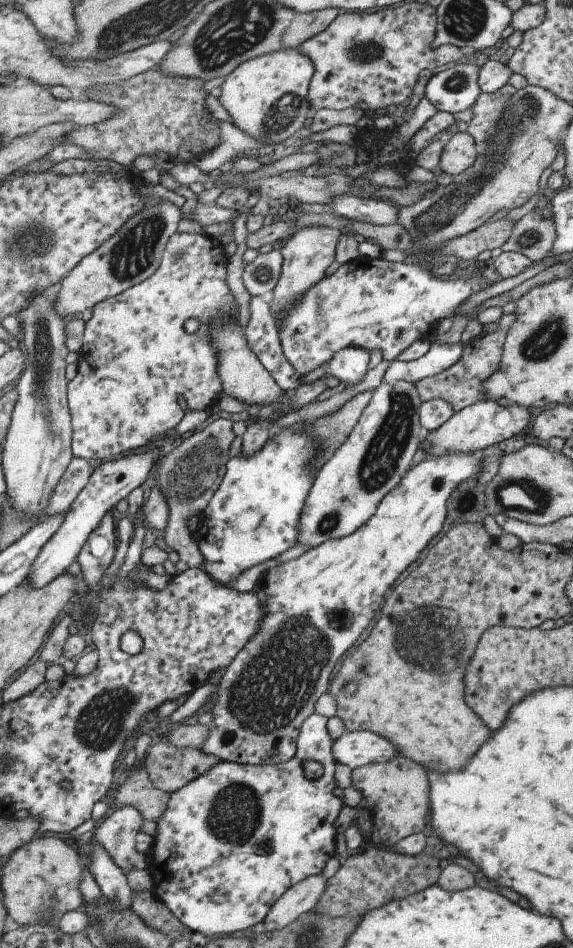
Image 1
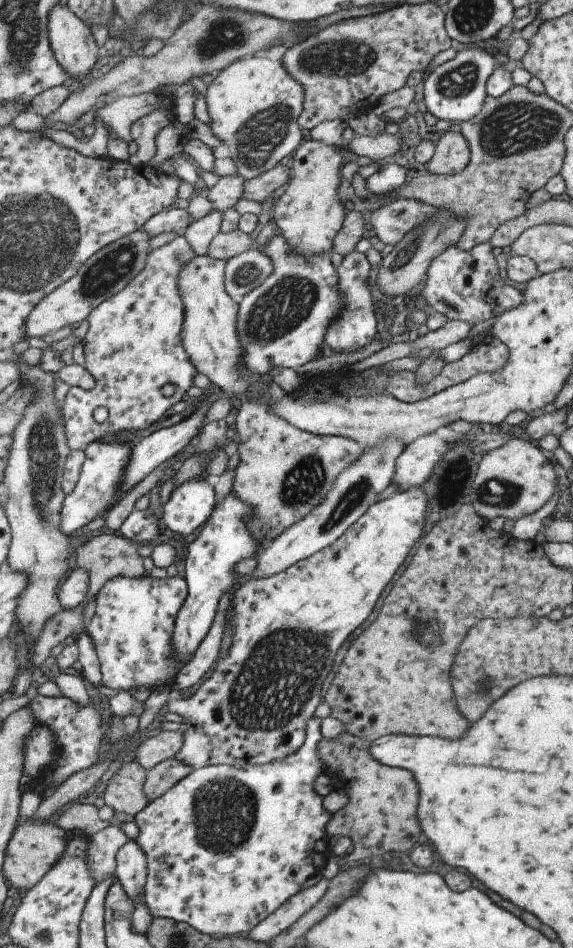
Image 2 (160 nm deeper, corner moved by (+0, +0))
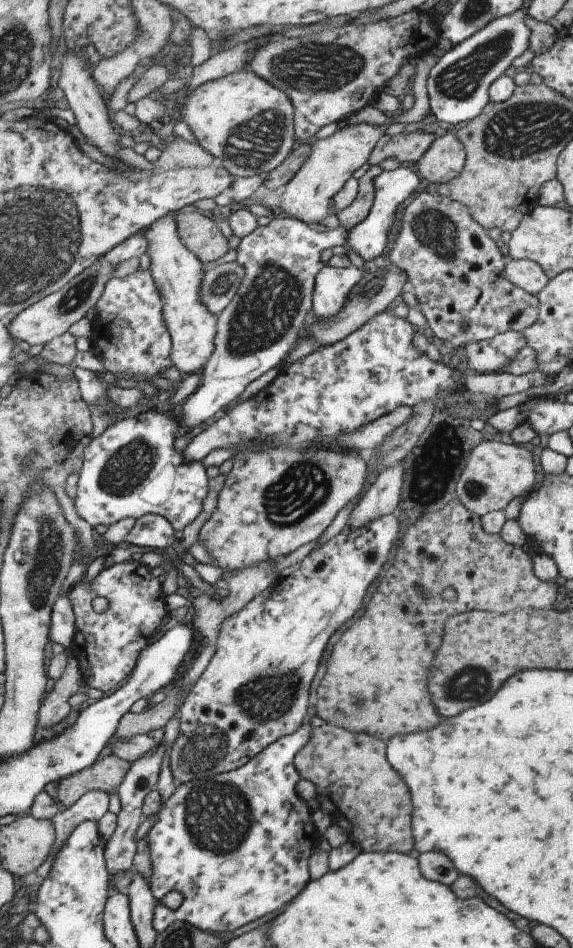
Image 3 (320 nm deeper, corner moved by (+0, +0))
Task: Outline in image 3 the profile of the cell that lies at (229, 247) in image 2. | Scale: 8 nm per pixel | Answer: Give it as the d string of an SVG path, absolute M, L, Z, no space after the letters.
M189 208L176 213L175 217L182 241L202 263L217 262L229 252L229 242L210 214Z

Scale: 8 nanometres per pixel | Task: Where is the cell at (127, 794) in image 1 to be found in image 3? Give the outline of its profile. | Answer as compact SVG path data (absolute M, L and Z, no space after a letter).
M105 755L90 767L69 775L52 788L55 798L62 806L73 806L86 792L101 789L118 792L120 784L128 775L131 763L115 755Z

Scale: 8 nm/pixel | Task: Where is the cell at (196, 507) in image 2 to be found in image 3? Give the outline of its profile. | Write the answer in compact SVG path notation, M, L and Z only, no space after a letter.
M145 408L137 416L129 416L109 426L86 448L86 462L80 472L77 496L73 499L79 514L92 526L118 523L123 518L142 519L147 515L161 515L176 528L183 530L203 510L209 494L207 468L202 460L186 459L183 451L175 448L175 440L182 426L179 418L155 408Z

